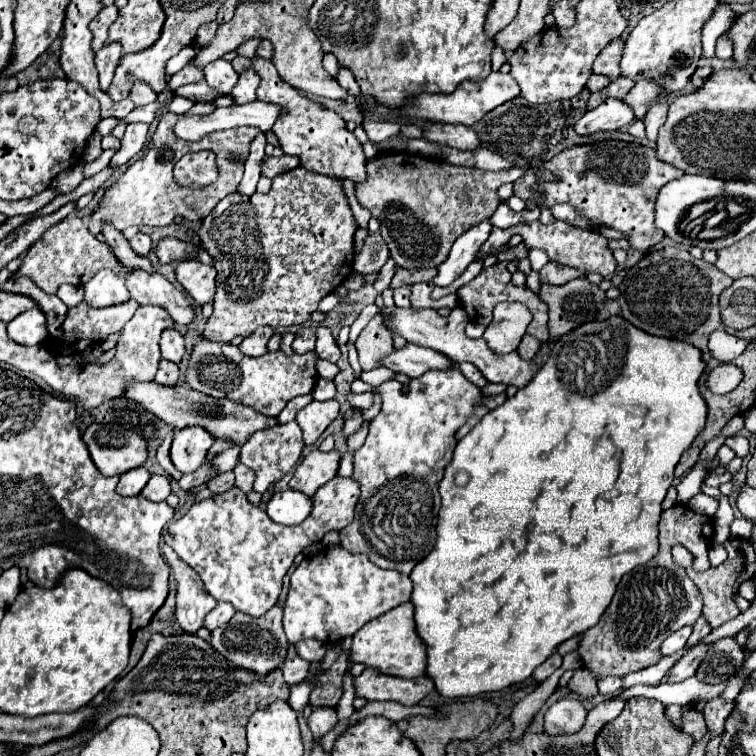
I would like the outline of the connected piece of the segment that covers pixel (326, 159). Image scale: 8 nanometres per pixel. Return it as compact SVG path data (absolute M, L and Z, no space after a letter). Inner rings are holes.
M236 56L232 66L238 74L244 72L246 68L254 68L254 72L258 72L262 76L262 84L258 86L258 92L256 92L258 100L278 104L284 108L282 116L278 116L278 120L274 122L274 128L272 128L272 132L280 140L284 154L298 156L302 168L324 174L324 176L350 178L354 184L366 180L366 160L364 160L362 146L358 144L354 134L344 128L346 124L338 112L334 112L318 102L312 102L310 98L306 98L304 94L300 94L292 86L282 82L270 60L256 58L256 56L254 58Z

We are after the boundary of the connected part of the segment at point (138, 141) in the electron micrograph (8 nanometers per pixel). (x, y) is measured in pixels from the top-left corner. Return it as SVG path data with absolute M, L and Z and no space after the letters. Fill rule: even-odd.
M136 122L136 124L128 124L126 126L126 134L122 138L122 146L120 150L112 156L110 160L110 168L118 168L122 164L126 164L132 156L136 156L144 142L146 142L146 132L148 132L148 124L142 124L142 122Z

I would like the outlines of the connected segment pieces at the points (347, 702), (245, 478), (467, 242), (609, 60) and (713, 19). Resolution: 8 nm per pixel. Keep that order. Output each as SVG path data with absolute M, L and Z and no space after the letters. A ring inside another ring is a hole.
M344 674L344 696L336 708L338 712L338 718L350 718L354 714L354 686L352 686L352 676L350 674Z
M238 462L234 466L234 476L236 476L236 486L242 490L242 492L250 492L252 490L252 482L254 482L254 472L250 468L246 468L242 462Z
M484 220L478 226L470 228L466 234L462 234L454 242L448 260L438 268L434 284L436 286L448 286L450 282L454 282L468 268L468 264L476 260L476 254L478 254L480 246L488 240L490 230L492 230L490 222Z
M616 38L610 42L610 46L606 46L600 56L594 60L594 66L592 66L592 72L594 74L604 74L608 76L610 80L616 80L620 76L620 56L622 56L622 46L624 46L624 40L622 38Z
M720 2L718 8L714 10L714 14L710 16L710 20L702 26L704 56L714 56L714 44L716 44L718 36L722 36L724 32L728 32L734 20L736 20L736 18L734 18L734 14L732 14L730 4Z

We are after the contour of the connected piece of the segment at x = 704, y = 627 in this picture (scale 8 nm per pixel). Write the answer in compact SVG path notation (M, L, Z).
M700 616L696 622L694 622L694 626L692 626L692 636L688 638L688 644L692 646L692 644L696 644L696 642L700 642L706 634L710 634L710 624L706 624L706 620Z

